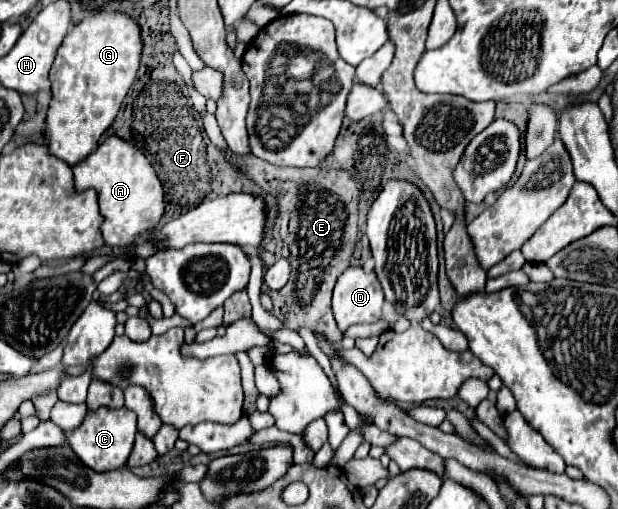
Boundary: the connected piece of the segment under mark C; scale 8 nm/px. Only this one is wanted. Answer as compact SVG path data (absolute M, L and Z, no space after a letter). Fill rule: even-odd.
M101 407L101 411L87 411L83 423L67 433L67 441L75 455L95 471L111 471L121 469L127 463L127 457L133 449L137 433L137 415L127 407L119 407L117 411L109 411L109 407Z

